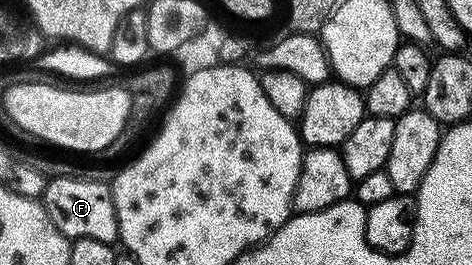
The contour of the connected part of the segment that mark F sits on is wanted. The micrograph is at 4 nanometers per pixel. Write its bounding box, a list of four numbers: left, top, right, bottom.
[43,177,121,246]

